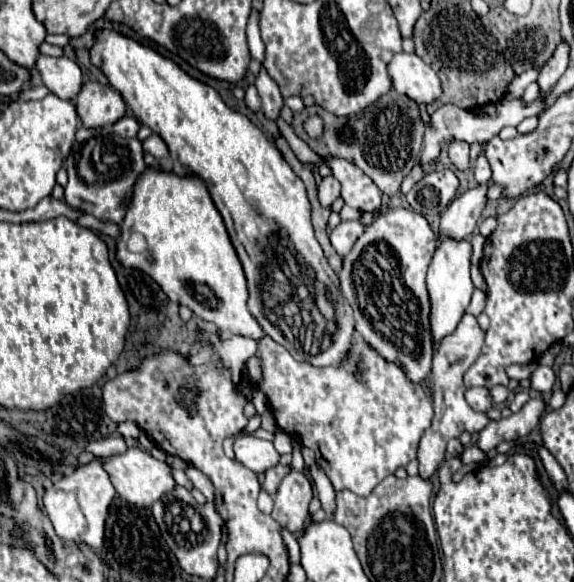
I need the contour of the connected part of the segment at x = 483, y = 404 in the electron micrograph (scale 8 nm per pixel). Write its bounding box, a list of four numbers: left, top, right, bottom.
[466,387,492,411]

